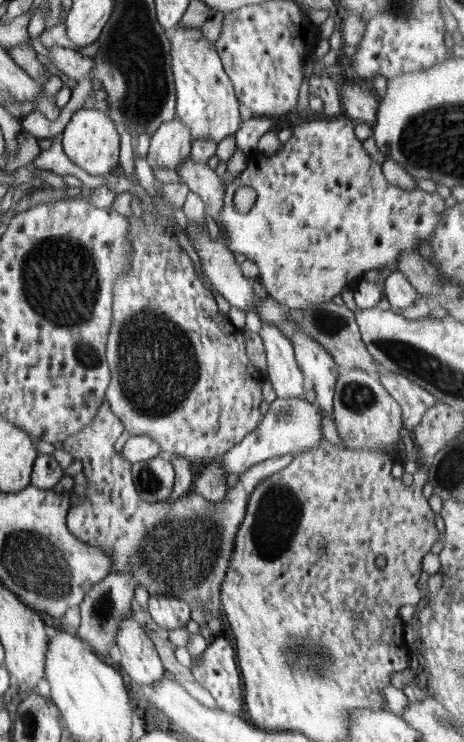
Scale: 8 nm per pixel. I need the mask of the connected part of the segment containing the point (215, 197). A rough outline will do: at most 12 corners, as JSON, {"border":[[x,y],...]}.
{"border":[[188,156],[176,172],[204,200],[219,228],[226,186],[208,164]]}

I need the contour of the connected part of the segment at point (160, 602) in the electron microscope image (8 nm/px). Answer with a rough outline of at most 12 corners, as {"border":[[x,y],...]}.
{"border":[[156,594],[148,614],[160,628],[182,628],[190,618],[186,600]]}

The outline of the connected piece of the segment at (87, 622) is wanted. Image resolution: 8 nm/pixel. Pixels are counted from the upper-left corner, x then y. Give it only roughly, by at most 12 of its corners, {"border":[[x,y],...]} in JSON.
{"border":[[110,573],[79,606],[77,636],[109,661],[136,578]]}

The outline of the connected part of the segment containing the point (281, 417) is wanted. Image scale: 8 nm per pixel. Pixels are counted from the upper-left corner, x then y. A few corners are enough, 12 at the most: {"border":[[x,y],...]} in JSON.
{"border":[[276,397],[222,456],[236,478],[263,460],[324,439],[316,402]]}

